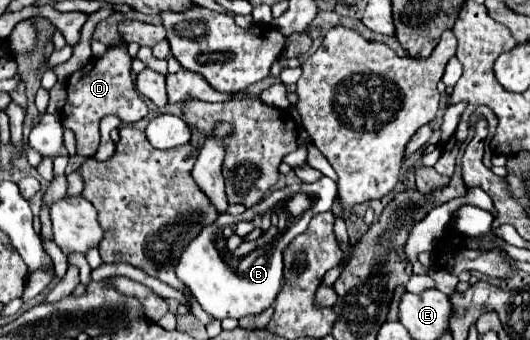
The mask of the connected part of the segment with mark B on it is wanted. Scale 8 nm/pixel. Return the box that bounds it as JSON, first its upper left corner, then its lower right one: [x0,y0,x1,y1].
[177,177,337,319]

